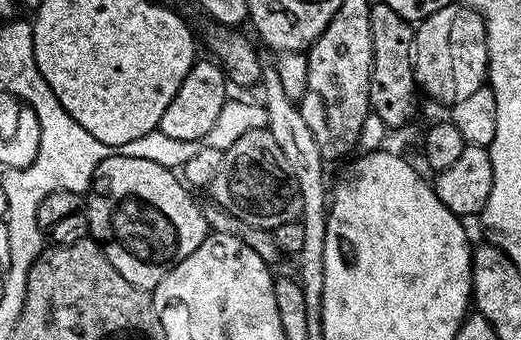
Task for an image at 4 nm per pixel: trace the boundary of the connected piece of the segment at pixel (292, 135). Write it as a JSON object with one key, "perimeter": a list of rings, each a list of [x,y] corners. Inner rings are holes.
{"perimeter":[[[273,63],[262,66],[260,90],[266,98],[264,104],[268,111],[266,128],[270,130],[272,139],[280,147],[280,152],[288,158],[288,167],[292,167],[292,175],[296,175],[296,184],[300,186],[302,200],[302,216],[304,227],[304,247],[296,255],[298,273],[296,280],[304,291],[304,304],[308,316],[322,316],[322,300],[324,299],[324,235],[326,234],[326,214],[328,212],[328,181],[326,185],[327,162],[322,159],[320,147],[316,144],[308,123],[304,123],[304,115],[299,102],[288,99],[284,91],[284,83],[280,83],[280,75]]]}

